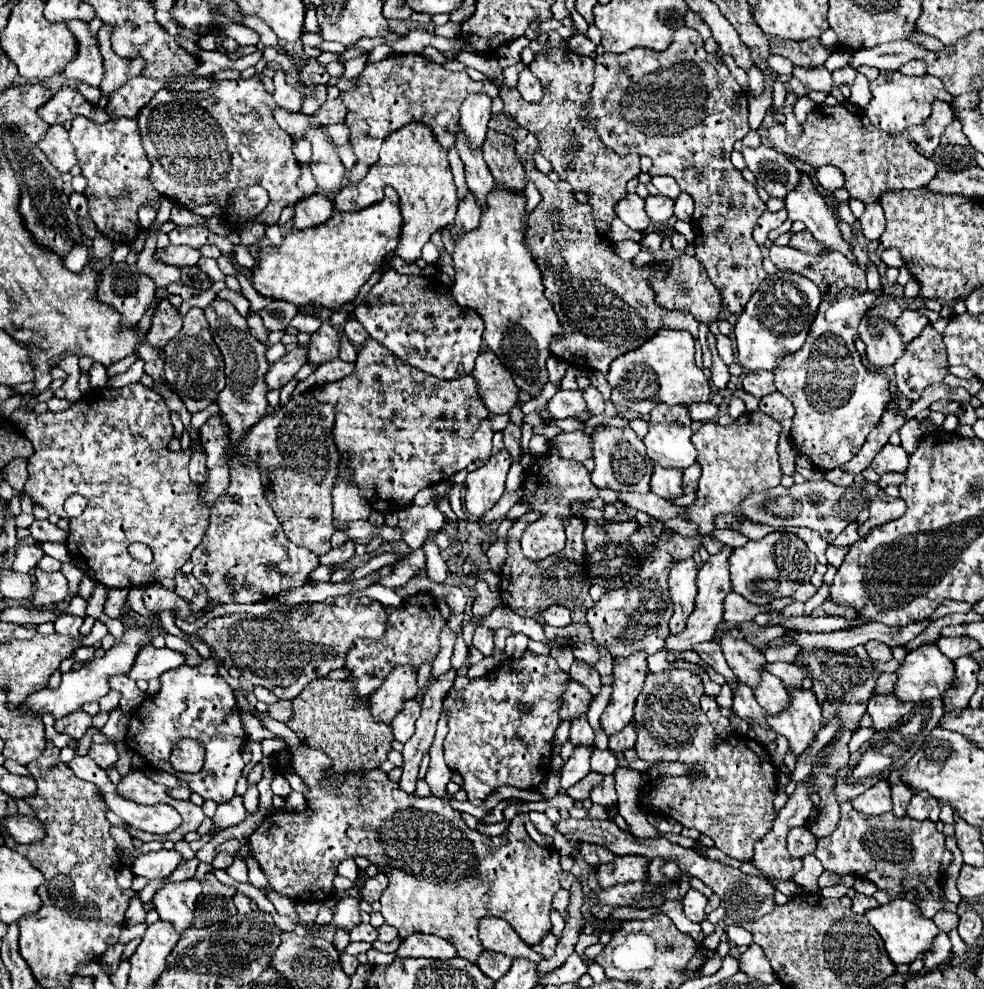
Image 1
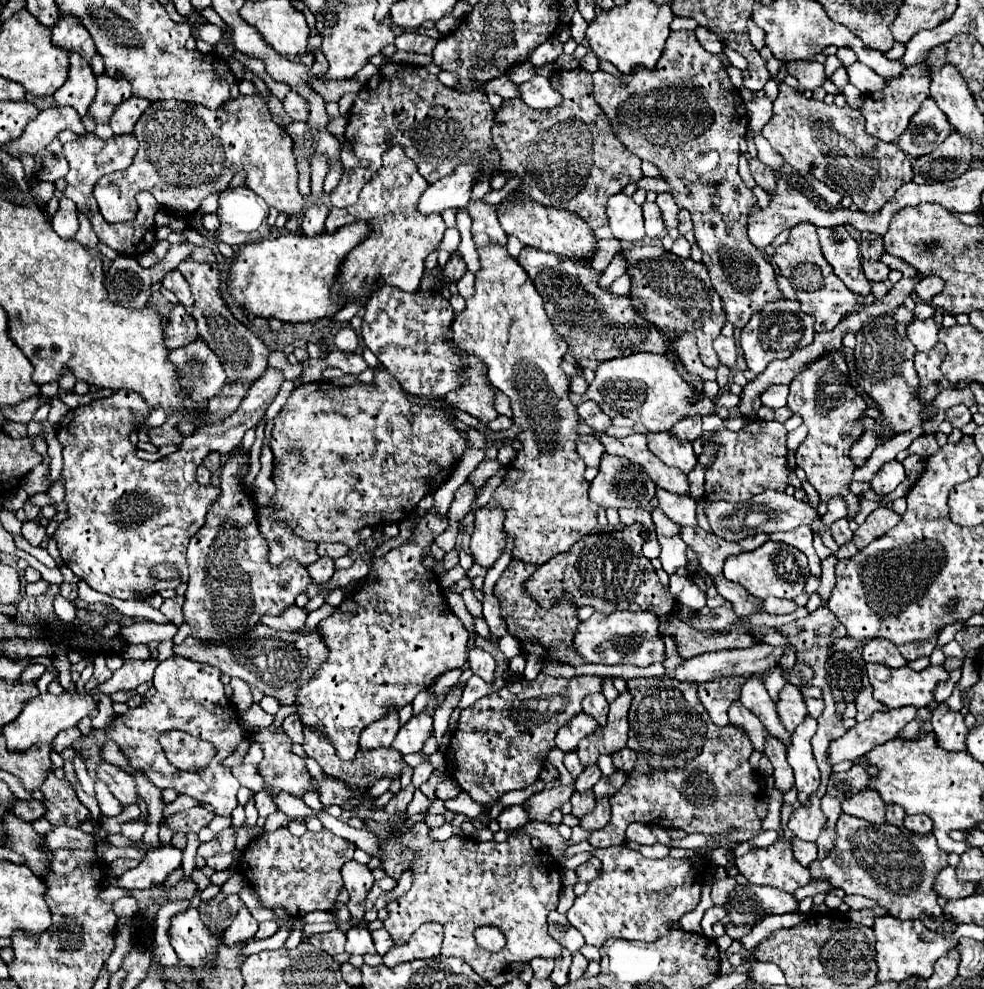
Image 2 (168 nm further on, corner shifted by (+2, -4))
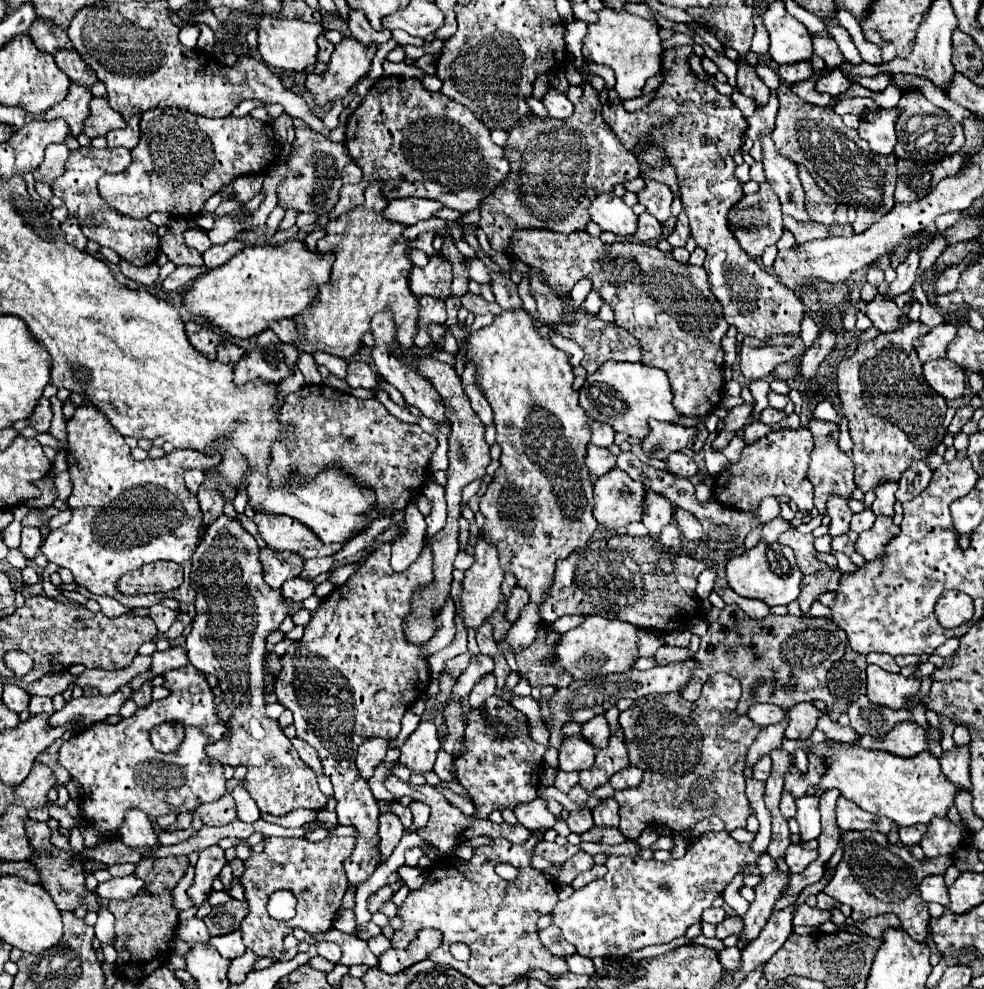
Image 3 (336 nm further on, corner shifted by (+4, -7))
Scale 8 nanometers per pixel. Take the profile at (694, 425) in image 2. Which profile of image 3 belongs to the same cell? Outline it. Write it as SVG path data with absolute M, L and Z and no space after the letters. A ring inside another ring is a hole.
M650 420L650 434L642 440L642 450L648 458L666 460L672 452L682 450L690 444L692 436L696 436L696 428L674 426L670 422Z

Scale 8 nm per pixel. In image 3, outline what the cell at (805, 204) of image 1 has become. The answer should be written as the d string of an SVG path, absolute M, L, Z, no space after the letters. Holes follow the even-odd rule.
M880 294L876 296L876 300L872 300L868 306L868 318L874 322L874 326L886 334L886 332L896 332L900 328L900 316L902 316L902 310L894 304L894 302L888 302L884 300Z

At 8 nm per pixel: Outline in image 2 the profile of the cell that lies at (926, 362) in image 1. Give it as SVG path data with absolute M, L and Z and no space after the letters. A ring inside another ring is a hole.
M938 343L932 351L928 353L916 353L914 357L914 367L920 379L920 391L922 393L922 405L932 403L932 399L948 387L954 387L940 371L940 363L946 357L946 347L942 349L942 345Z

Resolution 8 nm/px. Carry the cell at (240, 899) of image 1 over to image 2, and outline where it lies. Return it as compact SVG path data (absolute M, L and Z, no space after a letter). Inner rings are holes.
M242 907L238 911L238 915L234 917L234 921L230 923L230 927L222 933L226 945L234 945L238 941L246 941L250 937L254 937L254 933L258 931L258 921L248 913L246 907Z

